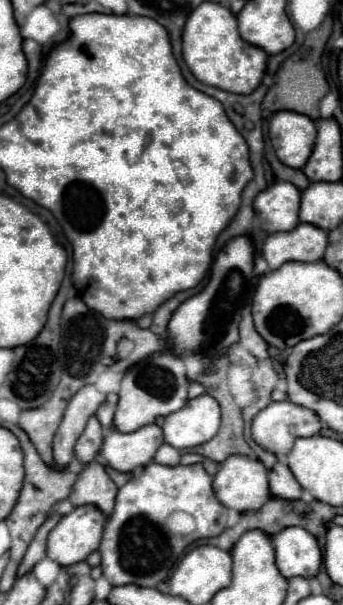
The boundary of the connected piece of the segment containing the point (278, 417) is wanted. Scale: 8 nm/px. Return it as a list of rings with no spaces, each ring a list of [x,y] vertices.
[[[289,400],[271,402],[255,416],[253,438],[275,456],[285,456],[293,448],[295,438],[315,436],[321,428],[323,422],[317,414],[313,414],[313,410],[297,406]]]

